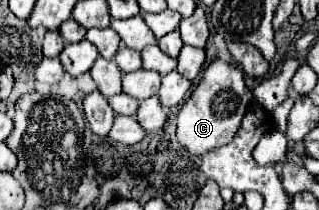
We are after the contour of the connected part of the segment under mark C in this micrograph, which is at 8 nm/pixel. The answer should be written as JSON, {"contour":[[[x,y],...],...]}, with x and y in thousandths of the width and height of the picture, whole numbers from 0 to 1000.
{"contour":[[[671,281],[646,310],[614,424],[602,433],[602,452],[558,538],[552,652],[602,738],[633,738],[658,710],[696,700],[734,652],[784,500],[790,443],[765,395],[765,348],[715,290]]]}

